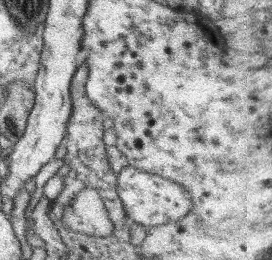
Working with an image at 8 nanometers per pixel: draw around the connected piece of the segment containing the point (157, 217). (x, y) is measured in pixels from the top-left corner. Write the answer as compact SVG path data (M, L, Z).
M128 165L116 174L117 197L121 201L129 222L150 228L154 225L168 223L168 221L182 219L191 210L192 203L189 193L173 181Z

